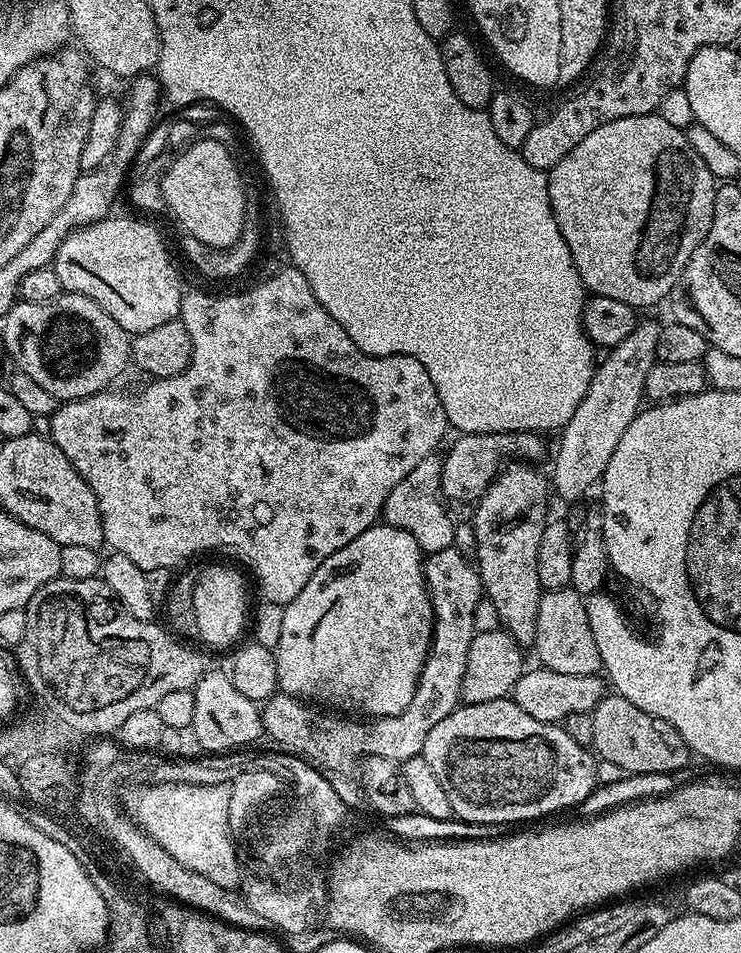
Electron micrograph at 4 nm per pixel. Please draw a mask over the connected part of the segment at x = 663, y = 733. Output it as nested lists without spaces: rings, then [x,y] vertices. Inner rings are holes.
[[[605,694],[602,702],[598,702],[598,706],[591,714],[594,722],[594,742],[591,747],[594,749],[595,755],[603,763],[605,760],[606,763],[621,768],[624,771],[621,773],[631,774],[633,777],[660,776],[663,772],[682,771],[687,766],[688,759],[693,759],[692,749],[688,747],[682,734],[678,734],[678,730],[674,730],[674,726],[670,726],[670,722],[666,722],[662,718],[654,718],[654,714],[646,714],[646,710],[638,710],[638,706],[634,706],[634,702],[630,702],[626,698],[615,694]]]

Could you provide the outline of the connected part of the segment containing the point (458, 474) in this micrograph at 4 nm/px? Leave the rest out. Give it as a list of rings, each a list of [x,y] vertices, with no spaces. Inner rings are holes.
[[[499,432],[498,434],[460,434],[455,437],[457,440],[453,442],[452,445],[449,443],[447,445],[448,453],[443,453],[442,456],[442,484],[441,490],[443,492],[443,499],[445,501],[451,502],[451,500],[457,500],[458,503],[464,504],[467,500],[472,500],[471,502],[479,501],[480,496],[484,493],[487,488],[492,484],[492,481],[496,479],[498,473],[501,471],[502,463],[500,464],[500,456],[512,456],[508,458],[515,458],[520,462],[537,462],[536,460],[540,460],[544,456],[544,440],[545,437],[543,435],[537,434],[535,432]]]

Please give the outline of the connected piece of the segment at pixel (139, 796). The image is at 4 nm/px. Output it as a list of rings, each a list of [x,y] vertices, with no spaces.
[[[152,782],[149,788],[132,788],[123,793],[122,808],[127,815],[135,820],[143,832],[166,854],[178,858],[186,870],[194,870],[198,874],[210,878],[210,882],[218,882],[218,886],[235,889],[241,883],[240,859],[236,856],[236,842],[232,839],[232,831],[228,829],[228,815],[230,814],[231,783],[227,784],[177,784],[175,782]]]

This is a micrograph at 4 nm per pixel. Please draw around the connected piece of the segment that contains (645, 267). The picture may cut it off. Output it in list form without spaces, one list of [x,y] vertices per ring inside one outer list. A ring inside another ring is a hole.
[[[661,114],[651,116],[631,116],[630,118],[618,118],[614,122],[606,122],[594,130],[594,134],[586,134],[562,162],[558,162],[547,173],[548,193],[550,194],[550,206],[554,218],[558,222],[558,230],[562,230],[562,238],[566,238],[566,246],[570,246],[570,254],[574,266],[580,275],[580,281],[591,295],[614,298],[617,302],[626,302],[631,308],[643,310],[651,304],[656,304],[660,299],[671,297],[672,289],[680,280],[680,275],[690,262],[694,250],[702,242],[702,238],[710,230],[710,222],[714,218],[714,198],[718,181],[715,176],[706,170],[706,162],[694,154],[694,146],[690,146],[687,135],[679,132],[666,117]]]

